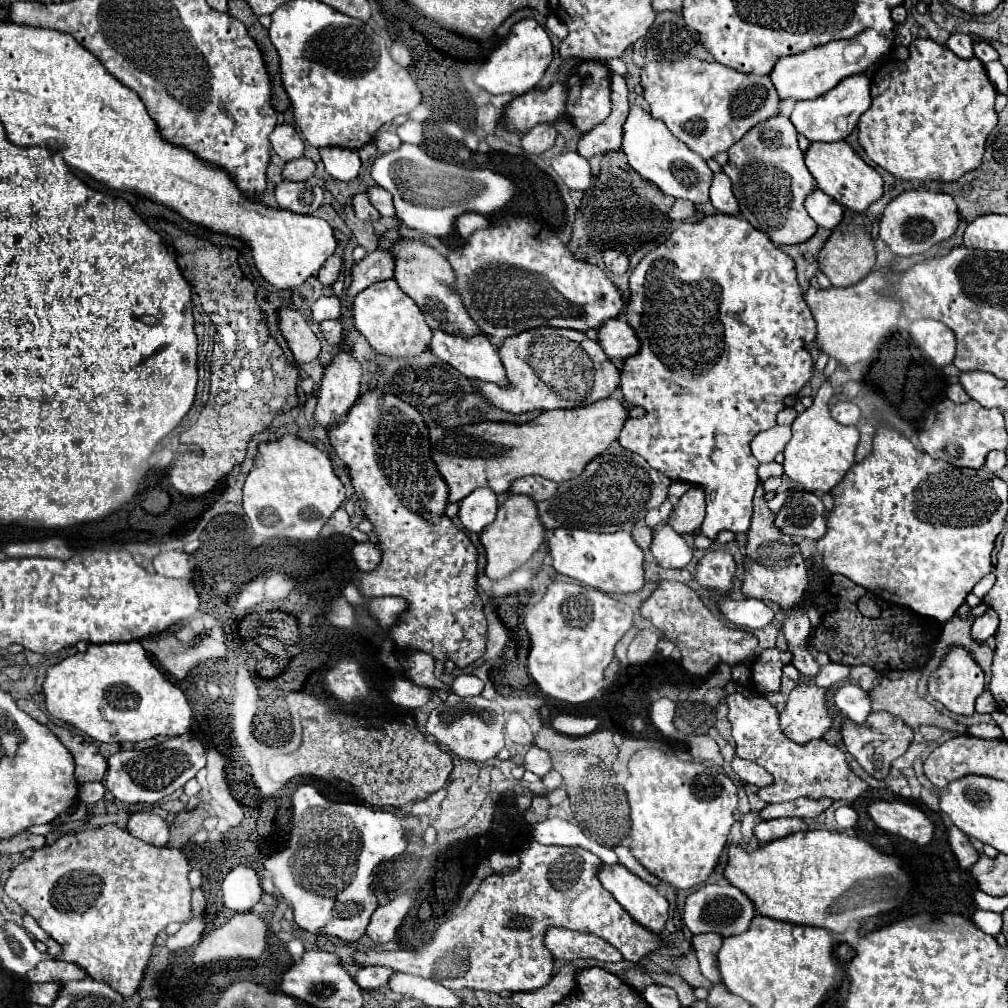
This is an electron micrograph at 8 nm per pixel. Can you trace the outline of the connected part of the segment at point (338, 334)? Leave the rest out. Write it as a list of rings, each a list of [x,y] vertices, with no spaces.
[[[327,320],[321,322],[321,334],[329,344],[339,346],[343,342],[343,326],[339,320]]]

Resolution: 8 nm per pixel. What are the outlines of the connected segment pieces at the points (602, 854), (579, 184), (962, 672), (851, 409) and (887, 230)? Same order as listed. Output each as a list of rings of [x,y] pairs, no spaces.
[[[549,818],[543,822],[533,824],[531,828],[533,832],[533,840],[537,840],[539,844],[555,844],[555,846],[581,846],[589,852],[593,852],[595,856],[599,856],[603,862],[617,862],[617,856],[611,848],[597,844],[595,840],[589,840],[579,826],[561,820],[561,818]]]
[[[565,152],[553,158],[553,170],[563,178],[563,182],[571,190],[587,190],[591,184],[591,168],[589,162],[583,160],[577,152]]]
[[[951,648],[945,660],[941,662],[939,670],[929,676],[929,694],[941,702],[949,712],[959,716],[973,716],[975,714],[975,698],[983,692],[985,678],[981,668],[975,664],[971,654],[963,648]]]
[[[837,402],[831,408],[831,416],[833,420],[837,420],[839,424],[851,424],[843,426],[855,426],[861,420],[861,410],[853,404],[853,402]]]
[[[909,190],[901,196],[893,198],[881,218],[881,240],[899,256],[921,254],[929,250],[933,244],[947,240],[957,230],[959,216],[955,200],[949,194],[927,192],[927,190]]]

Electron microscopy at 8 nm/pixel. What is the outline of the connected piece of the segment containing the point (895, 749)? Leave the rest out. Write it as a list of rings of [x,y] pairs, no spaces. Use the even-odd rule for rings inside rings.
[[[871,712],[863,724],[855,724],[849,718],[843,718],[841,736],[847,752],[865,768],[865,772],[881,780],[889,774],[891,762],[907,752],[913,740],[913,730],[897,716],[891,716],[887,712]]]

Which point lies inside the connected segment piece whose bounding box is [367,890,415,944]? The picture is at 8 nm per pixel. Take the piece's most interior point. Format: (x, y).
(384, 923)

